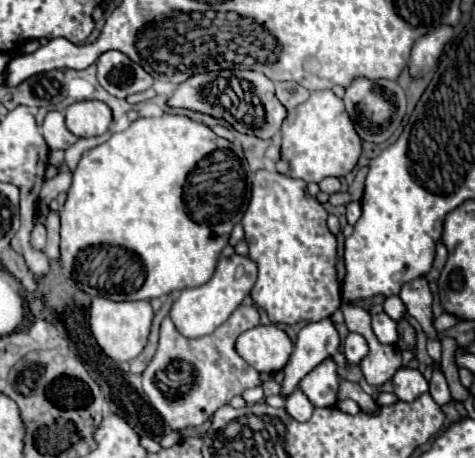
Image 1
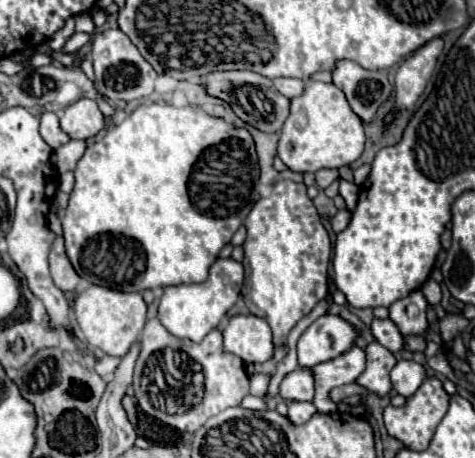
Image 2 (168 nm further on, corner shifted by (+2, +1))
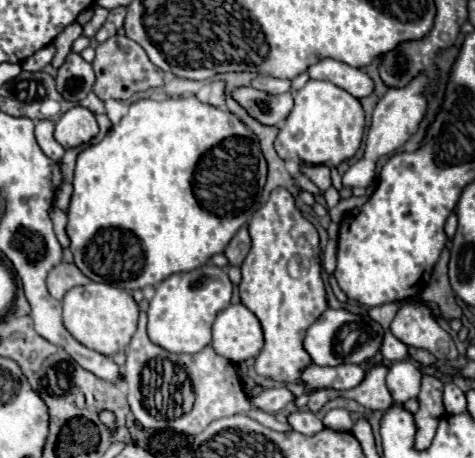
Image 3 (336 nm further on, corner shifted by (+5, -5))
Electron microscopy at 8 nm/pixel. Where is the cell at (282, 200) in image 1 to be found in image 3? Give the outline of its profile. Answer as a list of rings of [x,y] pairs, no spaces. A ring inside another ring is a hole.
[[[276,188],[270,200],[250,220],[252,248],[242,264],[240,298],[262,324],[264,346],[254,360],[254,370],[280,384],[302,384],[300,374],[312,366],[310,354],[304,350],[304,334],[308,326],[328,308],[326,288],[320,276],[320,240],[316,228],[302,218],[292,194],[286,188]],[[304,254],[310,258],[310,270],[302,278],[292,278],[286,270],[292,256]]]

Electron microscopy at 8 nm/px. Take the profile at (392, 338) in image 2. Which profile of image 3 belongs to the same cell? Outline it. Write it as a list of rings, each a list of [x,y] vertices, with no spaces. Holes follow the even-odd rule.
[[[386,332],[380,352],[382,352],[384,360],[390,360],[390,362],[398,362],[398,360],[408,358],[408,346],[404,342],[400,342],[392,332]]]

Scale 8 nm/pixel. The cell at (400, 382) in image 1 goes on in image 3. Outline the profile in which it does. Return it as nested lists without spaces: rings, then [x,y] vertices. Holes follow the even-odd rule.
[[[394,362],[386,376],[386,384],[394,402],[406,402],[410,398],[416,398],[420,392],[420,378],[422,372],[412,362]]]

